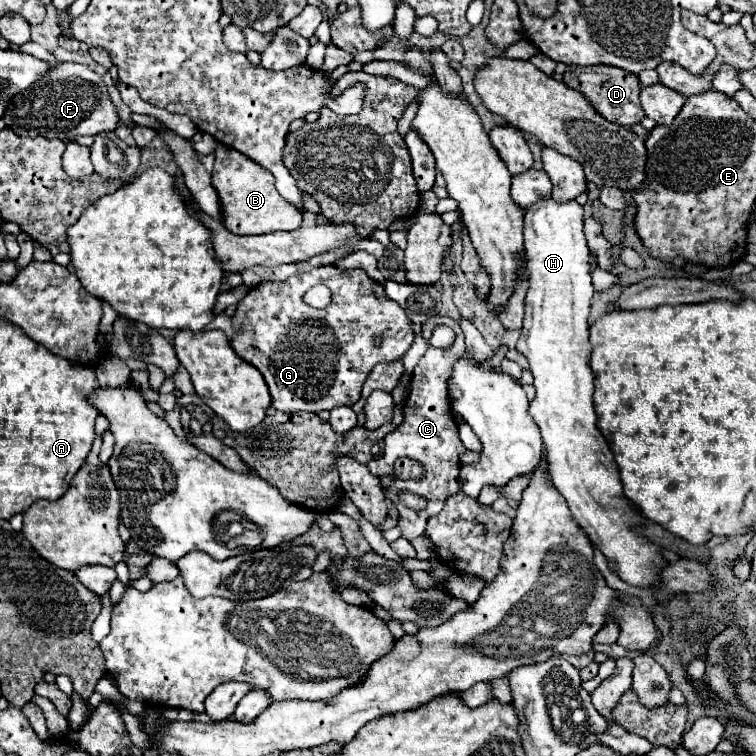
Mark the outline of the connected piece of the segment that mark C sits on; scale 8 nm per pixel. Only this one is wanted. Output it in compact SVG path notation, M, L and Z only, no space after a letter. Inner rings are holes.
M433 316L431 320L427 320L427 324L423 324L423 334L431 334L433 328L437 324L447 324L449 328L455 330L455 342L449 348L429 348L425 352L425 356L419 360L419 364L413 370L413 380L411 380L411 390L407 396L407 402L403 406L405 418L403 424L397 426L393 432L389 432L383 438L385 444L385 454L381 460L371 460L367 464L369 472L375 478L383 478L383 476L393 476L393 464L397 458L407 456L407 458L417 458L419 462L423 462L425 470L427 470L427 478L421 482L413 482L413 480L401 480L401 478L393 478L391 486L385 488L385 496L395 502L397 510L399 510L399 528L401 534L407 540L413 540L417 536L423 534L425 524L431 516L439 514L443 510L447 498L455 492L459 492L459 458L461 454L467 452L467 448L463 446L463 442L459 440L459 428L451 416L451 406L449 406L449 396L447 396L447 380L449 380L449 372L451 372L451 364L455 360L455 356L459 352L463 352L465 342L463 342L463 332L459 328L459 322L447 316ZM401 490L409 490L415 492L419 496L423 496L427 500L427 508L425 510L409 510L403 504L397 502L397 492Z

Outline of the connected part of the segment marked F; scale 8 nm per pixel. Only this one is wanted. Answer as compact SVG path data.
M71 62L59 64L59 68L51 70L51 76L45 76L39 84L15 96L7 106L3 120L19 136L47 136L65 142L75 136L95 136L97 132L115 130L119 126L119 114L109 100L103 78L87 66Z

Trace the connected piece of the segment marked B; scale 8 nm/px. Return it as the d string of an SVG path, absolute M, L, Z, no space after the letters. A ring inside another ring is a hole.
M219 144L215 150L213 184L215 190L219 190L219 200L223 204L223 226L233 234L271 234L279 230L289 232L297 230L303 222L303 214L277 192L273 174L229 146Z

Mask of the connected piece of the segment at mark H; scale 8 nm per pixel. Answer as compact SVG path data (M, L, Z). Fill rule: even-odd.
M553 196L537 200L525 210L525 256L527 256L527 308L523 320L523 334L517 342L517 350L529 360L531 374L535 376L537 396L529 406L529 416L539 426L543 440L543 456L547 460L547 472L555 488L567 500L571 514L577 518L583 532L593 544L605 554L605 558L617 562L617 574L631 586L651 584L647 576L647 564L663 564L659 556L659 546L651 544L647 538L639 536L633 526L641 524L635 516L631 502L623 496L623 484L619 482L619 468L613 460L607 440L597 428L597 416L593 412L593 372L589 368L589 306L593 296L593 284L589 274L589 248L583 236L583 206L577 200L557 202Z

